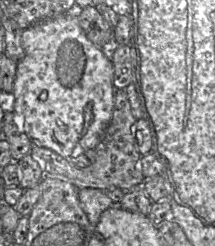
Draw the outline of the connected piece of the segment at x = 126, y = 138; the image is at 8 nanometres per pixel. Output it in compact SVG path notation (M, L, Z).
M116 90L112 118L105 133L96 146L95 161L86 168L77 168L68 158L61 157L55 152L32 144L30 154L41 163L43 177L49 176L69 182L77 188L96 188L100 190L122 189L129 191L142 187L146 180L142 174L141 157L136 144L136 122L125 90Z

